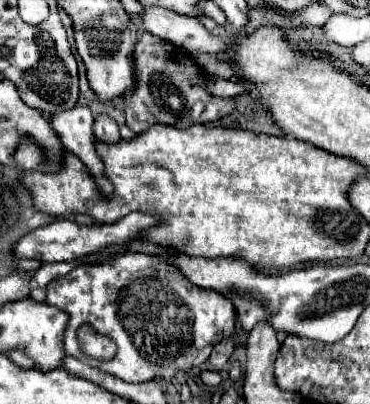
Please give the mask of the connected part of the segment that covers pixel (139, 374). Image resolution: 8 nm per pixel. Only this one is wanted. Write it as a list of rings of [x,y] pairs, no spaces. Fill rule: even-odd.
[[[125,252],[117,258],[111,258],[109,262],[79,266],[71,270],[67,276],[61,276],[49,282],[45,302],[69,314],[65,344],[63,344],[63,350],[67,356],[73,356],[125,382],[139,384],[139,382],[149,382],[153,378],[171,380],[177,372],[189,372],[193,368],[199,368],[203,362],[207,362],[213,346],[219,340],[235,336],[235,306],[227,296],[223,296],[213,288],[199,288],[191,284],[191,280],[187,280],[187,276],[171,264],[159,262],[159,270],[157,270],[157,262],[159,260],[151,254]],[[81,324],[91,324],[97,332],[107,334],[117,342],[119,352],[113,362],[93,362],[81,356],[81,350],[77,346],[77,328]]]

